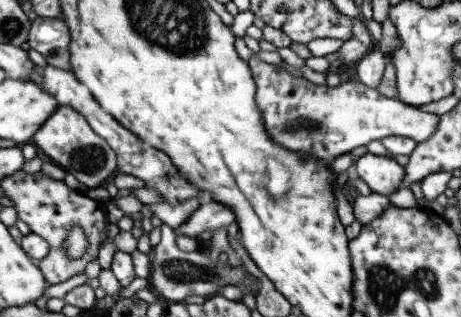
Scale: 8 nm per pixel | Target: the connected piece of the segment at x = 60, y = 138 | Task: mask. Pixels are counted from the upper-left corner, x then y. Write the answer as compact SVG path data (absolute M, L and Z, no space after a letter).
M57 104L55 112L45 119L32 139L45 160L56 164L88 188L106 184L117 172L116 157L107 141L97 136L87 124L85 117L69 106Z

